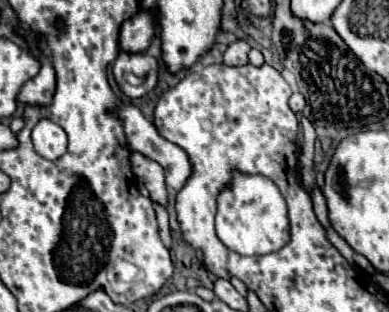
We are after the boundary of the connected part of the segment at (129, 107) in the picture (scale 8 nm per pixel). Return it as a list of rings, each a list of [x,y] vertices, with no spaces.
[[[121,104],[115,108],[115,116],[123,122],[129,148],[143,152],[147,158],[159,162],[165,168],[165,184],[169,188],[181,190],[191,172],[185,150],[161,138],[153,122],[145,120],[145,116],[133,104]]]

